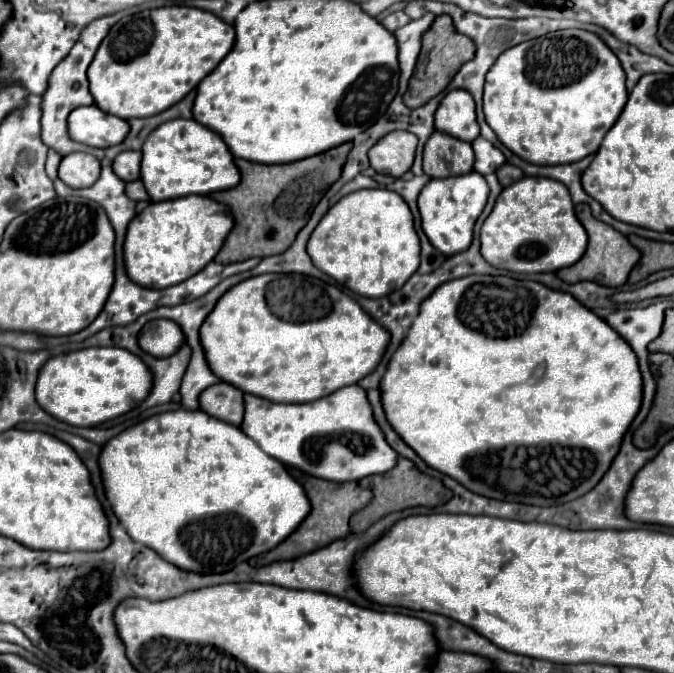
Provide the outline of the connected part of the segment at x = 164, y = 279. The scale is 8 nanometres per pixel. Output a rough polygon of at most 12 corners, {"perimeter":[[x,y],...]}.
{"perimeter":[[210,196],[150,202],[124,262],[144,288],[200,272],[234,218]]}

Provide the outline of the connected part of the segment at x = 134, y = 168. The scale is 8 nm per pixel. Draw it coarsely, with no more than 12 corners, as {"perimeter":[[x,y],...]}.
{"perimeter":[[122,152],[114,172],[124,182],[140,178],[142,152]]}

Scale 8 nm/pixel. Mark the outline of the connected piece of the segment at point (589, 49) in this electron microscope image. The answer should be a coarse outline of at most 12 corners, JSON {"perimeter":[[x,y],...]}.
{"perimeter":[[592,32],[492,64],[484,114],[532,164],[594,154],[628,92]]}

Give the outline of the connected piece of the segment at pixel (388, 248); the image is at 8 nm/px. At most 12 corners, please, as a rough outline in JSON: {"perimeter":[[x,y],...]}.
{"perimeter":[[392,190],[338,200],[308,240],[336,282],[380,298],[416,272],[420,244]]}

